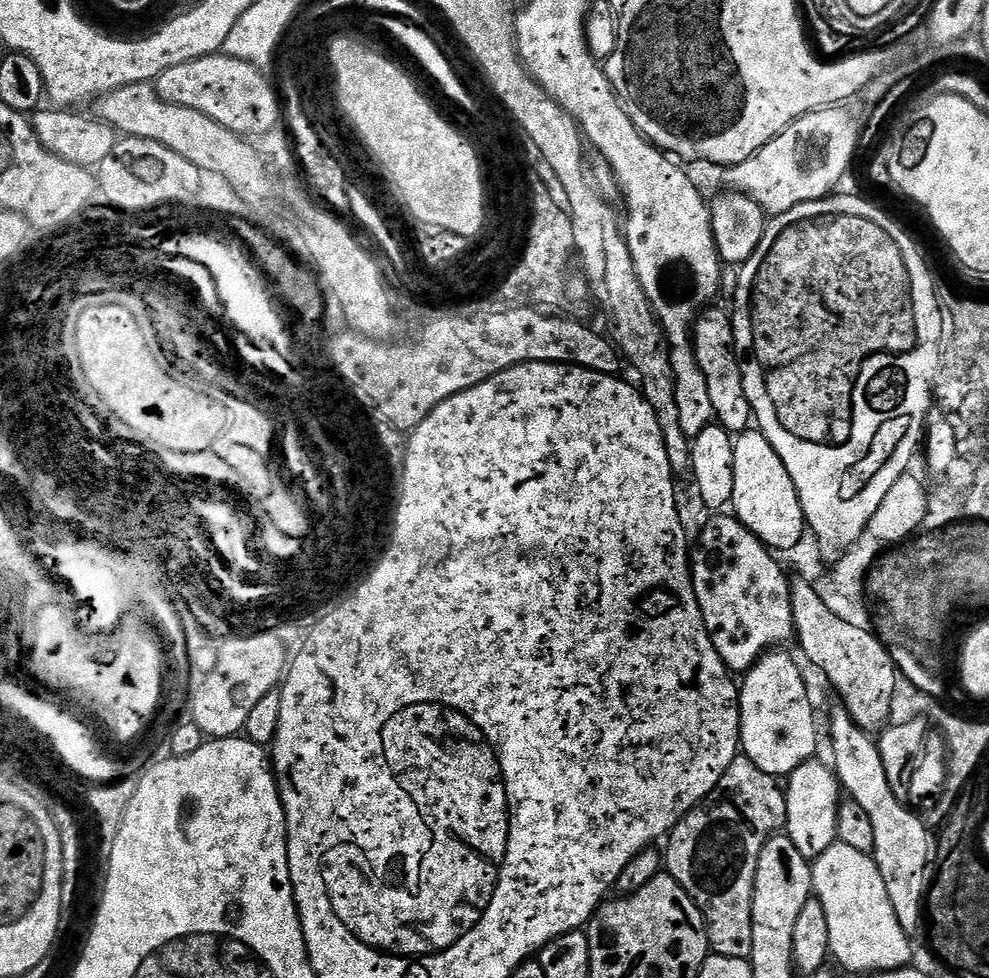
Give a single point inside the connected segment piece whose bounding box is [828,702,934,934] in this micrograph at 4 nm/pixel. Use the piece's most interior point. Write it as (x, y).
(902, 850)

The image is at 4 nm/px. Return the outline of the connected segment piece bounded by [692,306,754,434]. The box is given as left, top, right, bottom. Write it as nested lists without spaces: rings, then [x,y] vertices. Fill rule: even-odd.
[[[709,306],[699,313],[692,326],[692,349],[698,366],[706,378],[710,390],[710,406],[714,406],[714,420],[726,431],[739,434],[749,431],[754,417],[750,402],[744,396],[740,361],[737,357],[734,342],[732,318],[727,311],[717,306]]]

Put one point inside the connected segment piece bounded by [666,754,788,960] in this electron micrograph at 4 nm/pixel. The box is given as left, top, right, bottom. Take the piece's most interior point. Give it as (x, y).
(713, 851)

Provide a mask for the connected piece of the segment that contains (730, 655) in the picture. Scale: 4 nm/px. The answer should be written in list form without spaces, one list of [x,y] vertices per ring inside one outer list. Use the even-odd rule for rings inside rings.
[[[732,514],[713,516],[716,517],[701,530],[700,537],[697,540],[695,537],[694,547],[690,552],[692,585],[714,650],[718,650],[729,672],[743,674],[754,667],[764,653],[779,649],[787,640],[793,639],[792,607],[790,606],[792,589],[789,577],[784,577],[785,569],[781,561],[772,560],[773,553],[746,525],[741,524]]]

